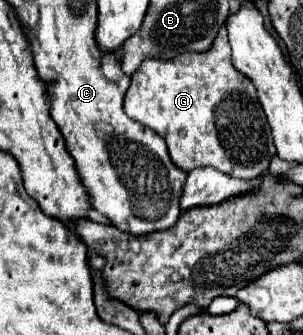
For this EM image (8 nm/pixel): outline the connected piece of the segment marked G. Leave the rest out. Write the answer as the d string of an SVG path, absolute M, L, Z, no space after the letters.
M224 27L220 29L220 35L214 39L212 47L204 53L184 53L172 61L144 59L144 63L132 75L132 85L124 97L124 111L134 121L150 127L160 137L164 137L174 165L186 173L196 167L208 165L236 179L252 181L268 169L270 159L276 155L270 127L258 103L256 89L232 65L230 43L228 43Z

